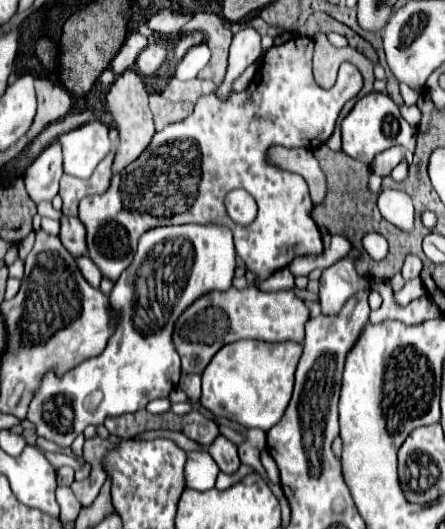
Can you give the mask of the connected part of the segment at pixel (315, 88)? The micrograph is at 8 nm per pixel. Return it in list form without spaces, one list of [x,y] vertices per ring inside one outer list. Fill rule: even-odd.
[[[291,37],[287,43],[283,43],[283,45],[279,45],[279,47],[271,47],[271,49],[265,53],[265,61],[263,61],[261,67],[257,69],[255,79],[251,81],[251,85],[249,85],[245,91],[233,93],[227,101],[221,101],[215,93],[201,97],[201,99],[197,101],[197,105],[195,105],[195,111],[193,111],[187,119],[183,119],[181,123],[167,125],[163,131],[157,131],[155,137],[153,137],[153,141],[151,141],[151,145],[143,151],[143,155],[137,157],[137,159],[135,159],[129,167],[125,167],[121,173],[117,173],[117,175],[113,177],[113,181],[111,181],[111,187],[109,187],[103,195],[85,197],[85,199],[79,203],[79,219],[81,219],[81,223],[83,223],[85,229],[87,229],[87,247],[89,247],[87,255],[89,255],[89,257],[93,259],[93,263],[101,269],[103,277],[109,277],[109,279],[115,281],[115,279],[129,267],[129,263],[133,261],[133,257],[135,257],[135,247],[137,247],[137,243],[139,243],[139,237],[141,237],[145,231],[155,229],[155,227],[163,227],[163,225],[183,225],[183,223],[199,223],[199,225],[205,225],[205,223],[221,223],[221,225],[227,225],[227,227],[233,231],[237,255],[245,261],[245,265],[247,265],[249,271],[257,273],[257,281],[263,281],[263,279],[267,279],[269,275],[273,275],[275,271],[287,267],[287,265],[289,265],[295,257],[299,257],[299,255],[317,255],[317,253],[323,251],[319,229],[317,229],[317,225],[315,225],[315,221],[313,221],[313,217],[311,217],[313,201],[311,201],[311,197],[309,197],[309,189],[307,189],[305,179],[303,179],[301,175],[297,175],[297,173],[289,173],[289,171],[285,171],[285,169],[277,169],[275,165],[271,165],[271,163],[269,163],[269,149],[271,149],[273,145],[285,145],[285,147],[319,147],[319,145],[323,145],[323,143],[331,137],[331,133],[333,133],[333,129],[335,129],[335,121],[337,121],[339,111],[343,109],[343,105],[345,105],[349,99],[353,99],[353,97],[361,91],[361,87],[363,87],[363,77],[361,77],[361,73],[359,73],[359,69],[357,69],[355,65],[343,63],[343,65],[339,67],[337,83],[335,83],[331,89],[323,89],[323,87],[319,87],[319,85],[315,83],[315,79],[313,79],[311,57],[313,57],[313,39],[309,39],[309,37]],[[233,189],[245,189],[245,191],[257,201],[257,207],[259,207],[257,217],[255,217],[255,221],[253,221],[251,225],[247,225],[247,227],[235,223],[235,221],[227,215],[227,211],[225,211],[225,195],[227,195],[229,191],[233,191]]]

